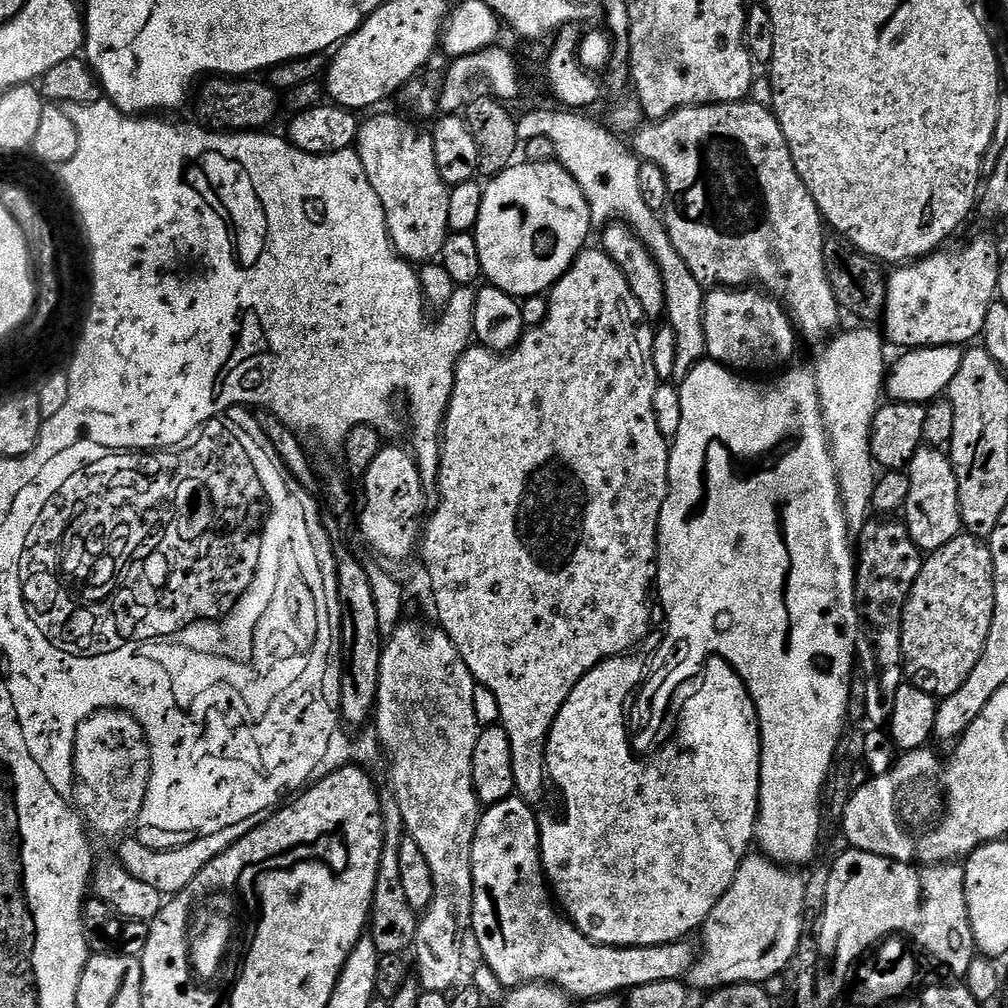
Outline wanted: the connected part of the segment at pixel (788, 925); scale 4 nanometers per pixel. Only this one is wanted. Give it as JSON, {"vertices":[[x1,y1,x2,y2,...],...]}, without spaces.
{"vertices":[[749,854,744,857,730,890,722,894,714,910,710,910,710,914,704,919,702,925,704,937,698,940,698,955,686,977,689,989,715,990,731,984,762,986,767,979,789,971,795,951,798,950,799,939,806,934,804,880,796,872,799,871,788,866,781,866,763,854]]}

